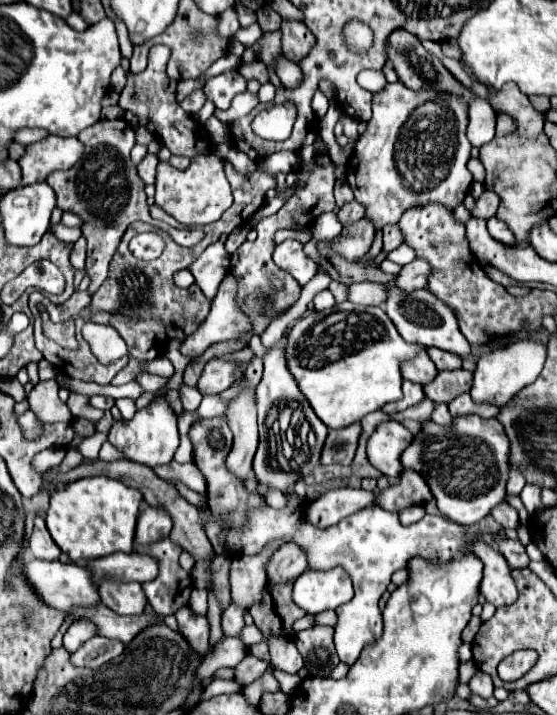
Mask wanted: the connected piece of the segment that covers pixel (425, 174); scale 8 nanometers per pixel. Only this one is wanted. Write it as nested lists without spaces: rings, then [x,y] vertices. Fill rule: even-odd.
[[[388,83],[382,91],[372,95],[372,119],[360,135],[354,155],[348,161],[346,181],[354,191],[356,201],[366,209],[364,215],[372,221],[376,231],[394,225],[406,209],[422,207],[426,203],[440,203],[454,211],[472,185],[472,173],[466,169],[470,159],[470,141],[466,139],[468,105],[454,93],[436,89],[408,89],[406,85]],[[402,153],[422,153],[410,157],[410,169],[426,187],[422,193],[406,189],[398,169]]]

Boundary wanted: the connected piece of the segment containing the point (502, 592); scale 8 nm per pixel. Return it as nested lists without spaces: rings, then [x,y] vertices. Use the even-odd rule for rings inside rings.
[[[482,539],[466,543],[466,549],[484,563],[478,589],[480,595],[494,607],[512,605],[518,599],[518,589],[514,585],[514,579],[510,577],[510,567],[506,565],[506,559]]]

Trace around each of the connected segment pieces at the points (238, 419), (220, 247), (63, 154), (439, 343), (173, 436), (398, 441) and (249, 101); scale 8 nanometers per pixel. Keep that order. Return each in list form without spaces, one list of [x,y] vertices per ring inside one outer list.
[[[242,387],[240,393],[228,403],[224,417],[234,433],[234,445],[226,457],[226,467],[240,479],[246,479],[252,471],[252,459],[258,447],[254,387]]]
[[[222,241],[208,245],[208,249],[194,261],[190,273],[196,277],[196,283],[202,287],[208,299],[214,297],[222,277],[230,271],[230,257]]]
[[[46,137],[46,141],[38,141],[28,145],[26,155],[20,159],[22,167],[22,185],[32,185],[46,181],[46,177],[58,169],[70,169],[82,157],[82,143],[76,137]]]
[[[392,289],[386,305],[382,305],[388,313],[388,317],[394,321],[396,329],[402,333],[406,341],[422,341],[426,347],[438,347],[444,351],[450,351],[458,357],[468,357],[470,355],[470,343],[458,329],[458,321],[452,313],[450,307],[446,307],[442,301],[436,301],[434,295],[430,295],[426,289],[414,291],[414,293],[404,293],[400,289]]]
[[[166,393],[156,395],[144,409],[136,411],[136,415],[130,421],[120,421],[112,425],[108,433],[108,441],[126,455],[126,459],[154,467],[170,463],[174,457],[174,451],[178,449],[178,417],[170,403],[166,401]]]
[[[386,421],[378,425],[368,441],[368,459],[386,477],[398,477],[404,467],[400,455],[414,441],[414,435],[398,421]]]
[[[246,91],[246,93],[242,93],[242,95],[234,97],[230,109],[226,109],[226,111],[214,111],[214,115],[216,115],[224,125],[230,125],[230,121],[236,121],[236,119],[248,115],[256,105],[258,105],[258,97]]]

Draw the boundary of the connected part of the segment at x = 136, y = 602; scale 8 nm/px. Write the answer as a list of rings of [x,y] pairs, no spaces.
[[[102,581],[98,593],[102,603],[120,615],[142,615],[148,603],[140,583]]]

